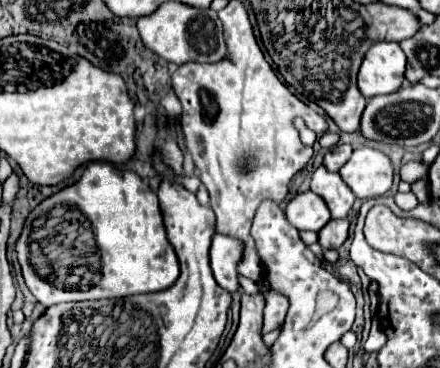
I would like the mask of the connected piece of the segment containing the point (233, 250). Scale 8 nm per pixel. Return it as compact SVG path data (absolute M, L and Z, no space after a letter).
M215 234L211 244L211 270L217 284L229 292L239 288L237 264L243 258L243 242L227 234Z

